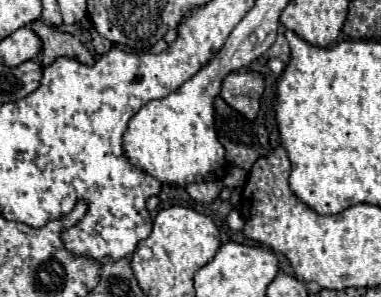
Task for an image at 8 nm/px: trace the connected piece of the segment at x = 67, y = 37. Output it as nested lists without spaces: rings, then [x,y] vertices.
[[[41,20],[33,22],[31,30],[43,42],[43,48],[41,48],[41,64],[43,66],[51,66],[51,62],[55,62],[55,58],[61,58],[61,56],[75,58],[87,66],[91,66],[95,62],[93,56],[89,54],[89,50],[73,34],[51,30],[51,26],[41,24]]]

